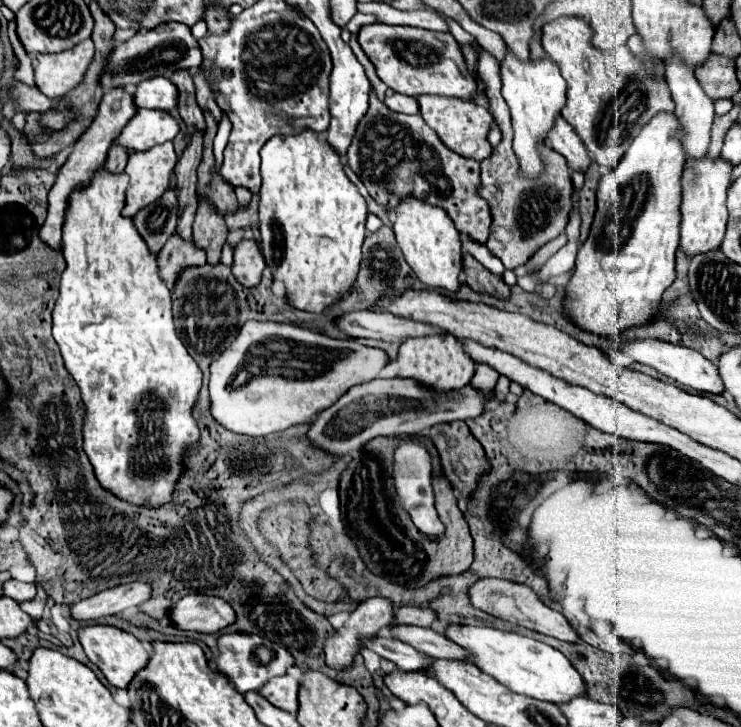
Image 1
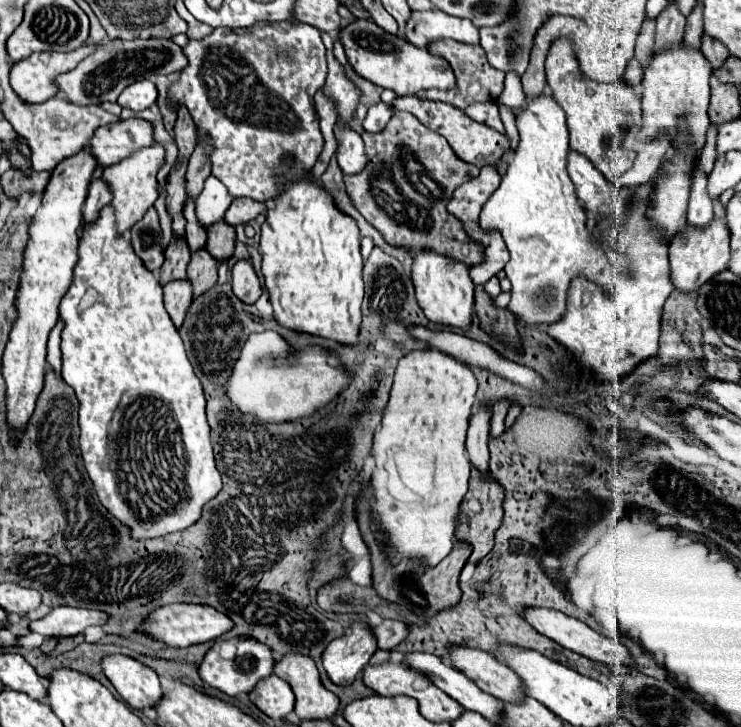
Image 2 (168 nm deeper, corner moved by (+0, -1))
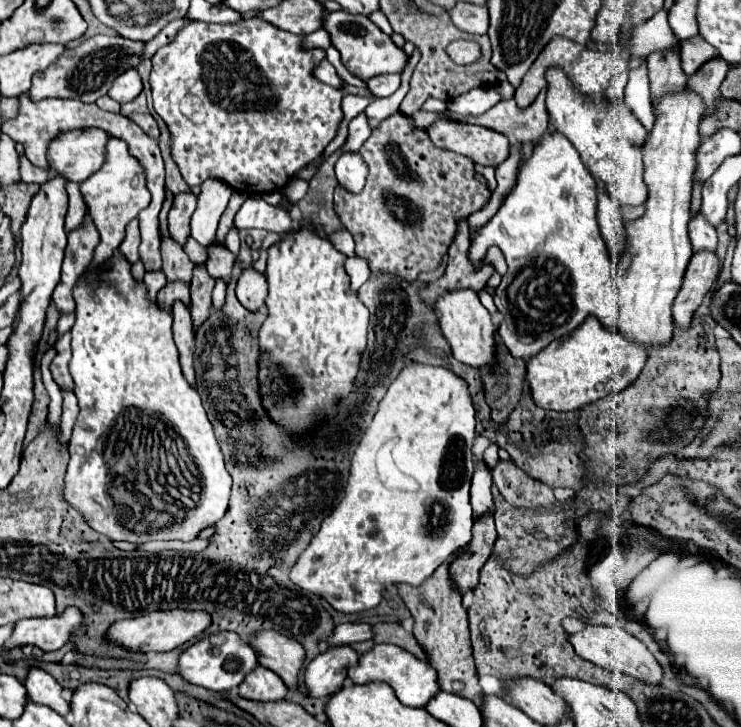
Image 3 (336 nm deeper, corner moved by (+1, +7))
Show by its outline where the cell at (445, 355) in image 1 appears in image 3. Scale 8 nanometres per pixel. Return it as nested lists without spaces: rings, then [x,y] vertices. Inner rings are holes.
[[[421,363],[407,365],[399,373],[399,377],[389,385],[389,391],[383,397],[383,401],[379,403],[379,411],[375,413],[373,423],[369,425],[359,447],[355,449],[355,455],[351,459],[351,477],[347,481],[345,497],[341,499],[341,505],[337,505],[337,509],[333,509],[333,513],[325,517],[319,533],[313,537],[313,541],[301,553],[301,557],[297,557],[297,561],[293,563],[293,567],[289,571],[291,581],[309,593],[317,593],[335,611],[345,613],[345,615],[361,613],[365,609],[375,609],[383,601],[383,593],[387,587],[395,587],[399,583],[421,585],[445,559],[449,559],[457,549],[469,545],[469,541],[471,541],[473,519],[471,519],[471,505],[469,505],[469,485],[471,485],[471,475],[473,475],[473,453],[471,453],[473,439],[475,439],[475,409],[471,403],[467,383],[443,367],[421,365]]]

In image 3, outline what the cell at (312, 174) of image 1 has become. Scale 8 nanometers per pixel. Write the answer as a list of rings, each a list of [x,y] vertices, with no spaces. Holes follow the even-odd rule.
[[[297,229],[289,235],[283,235],[283,241],[273,245],[269,249],[269,259],[267,259],[267,271],[265,271],[265,277],[267,277],[267,283],[269,283],[269,295],[267,295],[267,309],[269,309],[269,315],[265,319],[265,323],[261,325],[259,329],[259,373],[257,373],[257,379],[259,379],[259,395],[261,395],[261,405],[263,409],[267,409],[269,417],[273,417],[277,421],[277,425],[285,425],[285,429],[289,429],[289,433],[301,433],[301,429],[311,429],[313,433],[313,425],[317,425],[317,417],[333,417],[333,409],[335,403],[341,399],[345,399],[349,393],[351,393],[351,387],[353,387],[353,381],[359,373],[359,363],[361,363],[361,357],[367,349],[367,323],[369,323],[369,311],[365,309],[365,305],[359,301],[357,293],[351,291],[349,287],[349,275],[345,273],[343,269],[343,263],[345,263],[345,255],[341,255],[327,237],[317,237],[313,231],[309,229]]]

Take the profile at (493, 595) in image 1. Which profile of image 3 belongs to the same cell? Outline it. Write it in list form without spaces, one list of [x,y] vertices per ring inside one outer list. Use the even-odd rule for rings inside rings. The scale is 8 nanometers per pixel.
[[[587,625],[581,633],[569,635],[571,645],[575,647],[577,655],[581,655],[583,659],[595,663],[597,667],[609,669],[613,673],[625,673],[635,677],[637,681],[647,681],[649,685],[661,685],[663,683],[663,669],[657,663],[657,659],[653,657],[653,653],[633,635],[629,635],[623,629],[615,629],[615,627],[597,627],[597,625]]]

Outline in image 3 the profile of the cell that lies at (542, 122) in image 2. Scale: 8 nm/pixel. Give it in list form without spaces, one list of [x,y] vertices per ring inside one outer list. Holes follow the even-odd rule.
[[[549,129],[549,133],[535,145],[531,159],[521,167],[513,193],[505,197],[505,203],[489,219],[489,223],[483,229],[479,229],[477,235],[473,235],[469,247],[471,263],[483,261],[487,249],[491,245],[497,245],[503,251],[503,257],[509,267],[507,273],[503,275],[503,281],[495,289],[493,299],[503,317],[497,329],[499,339],[513,357],[521,359],[535,357],[551,341],[567,337],[575,329],[579,329],[587,317],[595,317],[609,331],[617,329],[619,321],[617,287],[611,257],[609,251],[605,249],[605,239],[601,237],[599,231],[595,205],[597,205],[595,179],[581,163],[575,147],[561,133]]]

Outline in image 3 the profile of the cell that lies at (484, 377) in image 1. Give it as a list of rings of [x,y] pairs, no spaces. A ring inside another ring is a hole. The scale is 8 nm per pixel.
[[[477,461],[477,473],[471,481],[471,507],[473,521],[477,517],[483,517],[485,513],[495,513],[495,503],[491,497],[491,471],[483,461]]]

